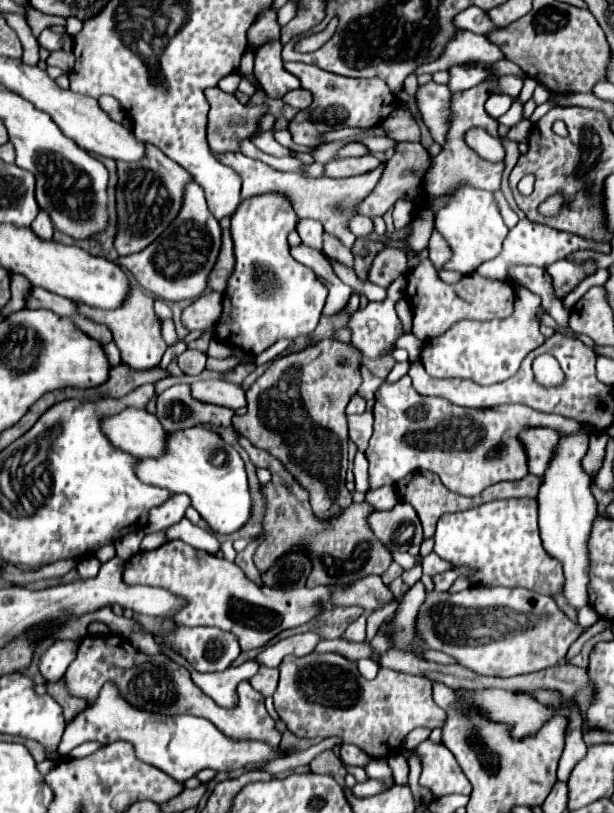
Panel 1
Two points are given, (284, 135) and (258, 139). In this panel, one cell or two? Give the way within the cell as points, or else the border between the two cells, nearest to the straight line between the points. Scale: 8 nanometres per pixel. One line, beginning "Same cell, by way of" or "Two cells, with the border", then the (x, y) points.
Two cells, with the border (272, 131), (274, 134), (274, 138), (277, 140), (277, 142), (284, 146), (284, 148), (289, 148), (293, 152)

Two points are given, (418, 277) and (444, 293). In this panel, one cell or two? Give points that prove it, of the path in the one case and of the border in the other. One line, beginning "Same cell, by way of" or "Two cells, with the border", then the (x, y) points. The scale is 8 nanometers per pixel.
Same cell, by way of (427, 281)

